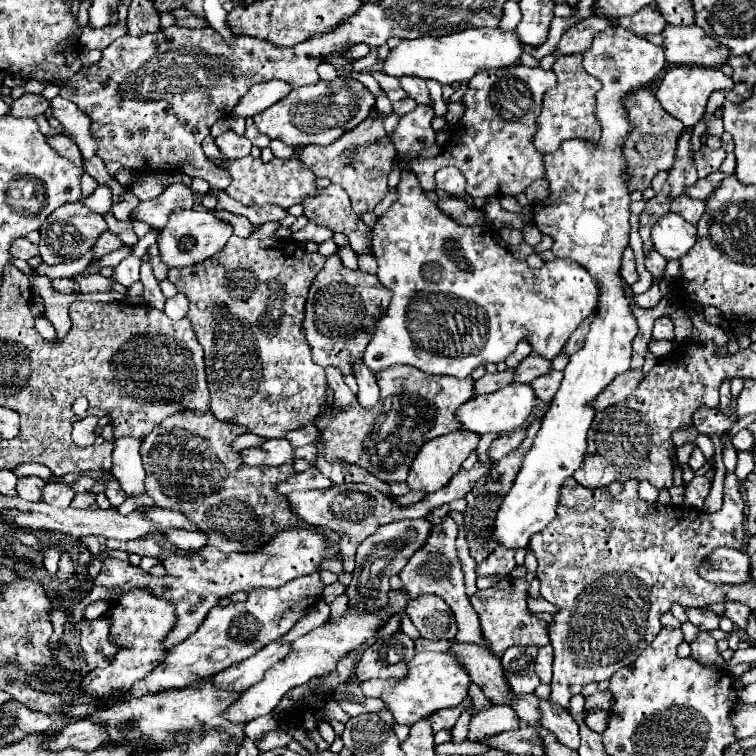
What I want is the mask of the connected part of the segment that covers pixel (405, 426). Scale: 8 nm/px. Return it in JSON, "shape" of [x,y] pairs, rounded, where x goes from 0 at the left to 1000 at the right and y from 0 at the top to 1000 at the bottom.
{"shape":[[[519,484],[500,492],[497,503],[505,526],[495,540],[487,542],[471,532],[460,542],[444,545],[439,537],[442,550],[426,569],[431,606],[474,614],[505,638],[529,638],[537,635],[542,614],[561,585],[606,569],[603,542],[627,524],[627,500],[574,497],[548,484]]]}

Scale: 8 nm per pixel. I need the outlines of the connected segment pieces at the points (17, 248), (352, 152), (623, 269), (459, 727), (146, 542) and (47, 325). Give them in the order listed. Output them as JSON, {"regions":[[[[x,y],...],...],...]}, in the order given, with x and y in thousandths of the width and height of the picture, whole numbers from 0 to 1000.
{"regions":[[[[26,315],[26,317],[21,317],[21,323],[16,325],[16,339],[37,347],[40,341],[53,339],[53,328],[50,328],[50,323],[42,323],[37,315]]],[[[492,146],[476,167],[452,177],[444,188],[434,193],[405,193],[397,198],[397,212],[423,235],[434,235],[439,243],[447,243],[458,251],[466,265],[466,278],[479,286],[481,280],[492,280],[497,270],[516,254],[513,230],[519,228],[519,217],[524,209],[524,196],[519,196],[519,172],[526,167],[526,151],[503,151],[503,146]]],[[[828,325],[825,339],[823,339],[823,352],[820,352],[820,365],[836,378],[844,370],[844,360],[841,360],[841,341],[833,325]]],[[[626,934],[611,942],[598,966],[598,980],[610,981],[616,978],[620,967],[620,956],[624,950]]],[[[183,712],[175,717],[159,717],[159,714],[143,714],[140,725],[148,728],[164,728],[169,733],[183,733],[183,735],[212,735],[214,725],[206,714],[201,712]]],[[[61,415],[48,418],[48,437],[50,437],[58,447],[63,447],[63,450],[74,447],[74,437],[71,437],[71,431],[69,431],[69,426],[63,423],[63,418],[61,418]]]]}

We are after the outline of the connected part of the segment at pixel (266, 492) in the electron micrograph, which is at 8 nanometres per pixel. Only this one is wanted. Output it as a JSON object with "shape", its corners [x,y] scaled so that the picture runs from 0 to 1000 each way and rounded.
{"shape":[[[254,542],[233,545],[228,553],[220,553],[212,563],[206,563],[185,590],[190,622],[193,622],[193,651],[212,672],[238,675],[241,680],[249,680],[259,696],[265,696],[262,704],[267,704],[275,712],[278,722],[286,722],[288,728],[299,730],[339,730],[349,725],[368,704],[378,701],[381,696],[389,696],[397,685],[386,680],[386,672],[381,669],[381,661],[376,653],[370,653],[362,643],[370,640],[370,635],[381,632],[384,627],[392,627],[386,611],[378,611],[373,616],[328,616],[320,611],[315,595],[310,595],[310,582],[320,574],[325,574],[323,563],[307,563],[296,556],[283,553],[280,548],[265,548]]]}

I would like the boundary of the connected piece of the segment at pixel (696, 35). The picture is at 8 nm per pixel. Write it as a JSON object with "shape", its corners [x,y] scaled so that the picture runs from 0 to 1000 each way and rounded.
{"shape":[[[889,34],[878,37],[878,71],[886,85],[952,90],[963,79],[963,66],[937,48],[926,34]]]}

